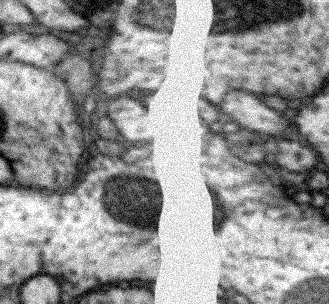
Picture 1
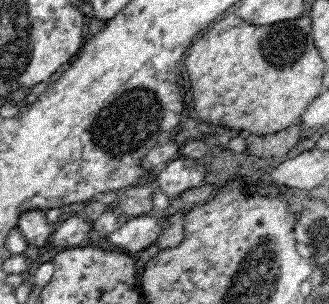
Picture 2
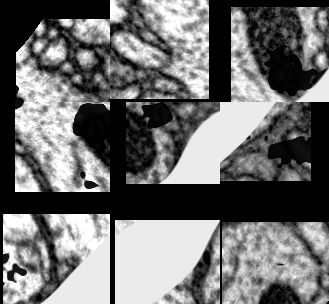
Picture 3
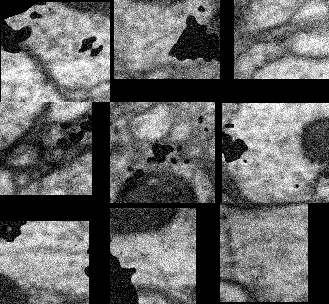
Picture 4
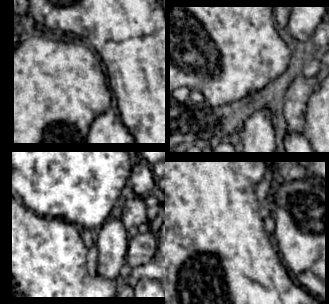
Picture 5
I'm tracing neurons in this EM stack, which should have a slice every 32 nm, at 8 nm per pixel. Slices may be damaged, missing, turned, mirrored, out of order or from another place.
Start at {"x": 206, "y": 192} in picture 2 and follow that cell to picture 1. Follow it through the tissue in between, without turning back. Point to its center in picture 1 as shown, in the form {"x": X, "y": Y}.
{"x": 204, "y": 109}

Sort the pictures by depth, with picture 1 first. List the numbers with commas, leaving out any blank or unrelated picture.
1, 3, 5, 4, 2

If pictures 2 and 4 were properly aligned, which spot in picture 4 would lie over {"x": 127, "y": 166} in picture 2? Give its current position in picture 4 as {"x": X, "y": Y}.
{"x": 122, "y": 170}

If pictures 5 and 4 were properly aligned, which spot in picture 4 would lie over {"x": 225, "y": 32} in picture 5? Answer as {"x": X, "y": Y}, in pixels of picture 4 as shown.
{"x": 151, "y": 18}

